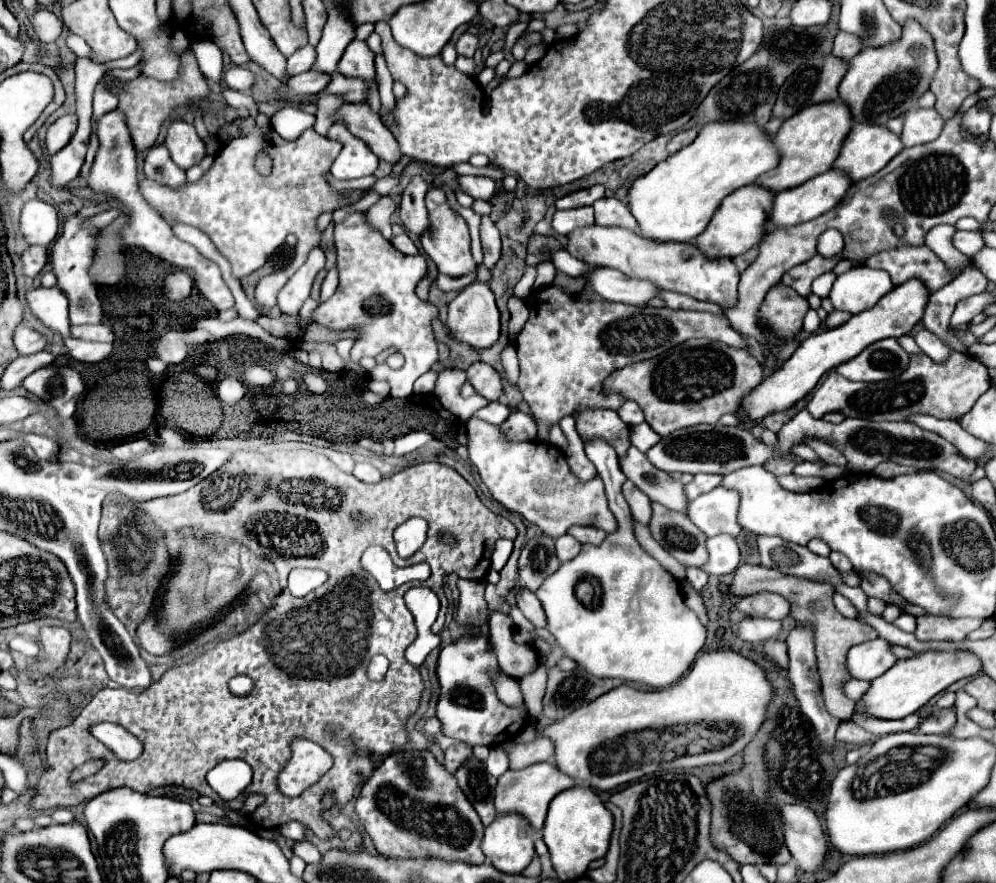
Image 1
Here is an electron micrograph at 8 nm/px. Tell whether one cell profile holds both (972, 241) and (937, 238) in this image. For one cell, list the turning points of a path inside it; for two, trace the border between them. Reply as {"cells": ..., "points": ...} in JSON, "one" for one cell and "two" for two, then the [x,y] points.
{"cells":"two","points":[[957,231],[955,232],[955,235],[952,239],[953,246],[957,248],[959,252],[962,252],[966,257],[968,257],[970,261]]}

